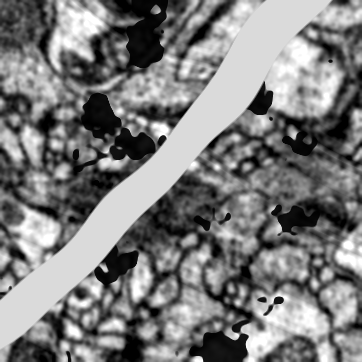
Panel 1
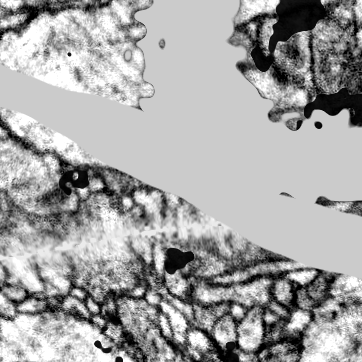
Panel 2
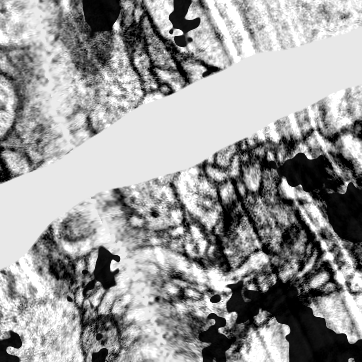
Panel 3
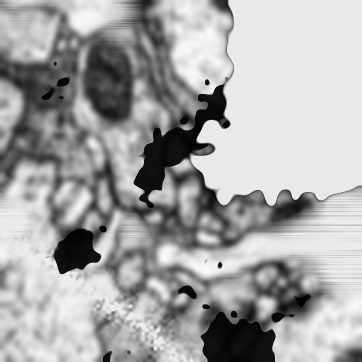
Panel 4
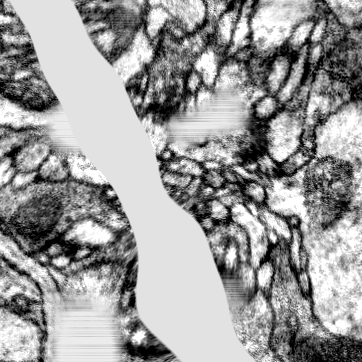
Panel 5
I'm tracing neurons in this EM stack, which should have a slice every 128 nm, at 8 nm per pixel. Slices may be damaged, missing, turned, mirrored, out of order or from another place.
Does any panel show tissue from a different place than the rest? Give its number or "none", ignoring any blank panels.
none

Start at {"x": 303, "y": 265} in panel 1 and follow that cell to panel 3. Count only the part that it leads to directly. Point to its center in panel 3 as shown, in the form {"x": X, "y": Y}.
{"x": 311, "y": 216}

